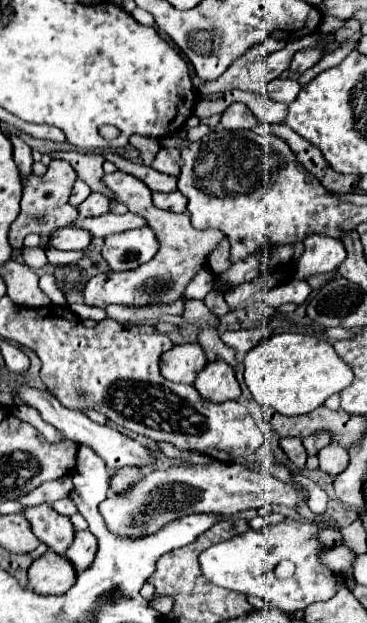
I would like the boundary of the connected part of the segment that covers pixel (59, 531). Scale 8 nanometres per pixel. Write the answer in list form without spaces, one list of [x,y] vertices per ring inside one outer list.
[[[49,504],[23,510],[25,518],[31,522],[35,536],[47,544],[53,552],[65,554],[75,538],[75,526],[67,516],[57,514]]]

